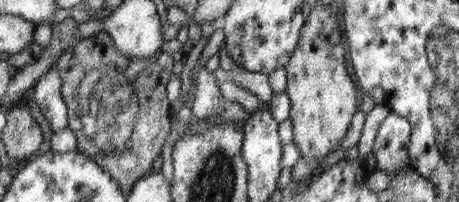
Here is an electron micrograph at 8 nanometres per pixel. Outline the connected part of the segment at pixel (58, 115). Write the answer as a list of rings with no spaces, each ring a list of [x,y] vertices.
[[[55,66],[34,83],[31,93],[49,121],[52,133],[68,127],[68,104],[63,98],[63,80]]]

